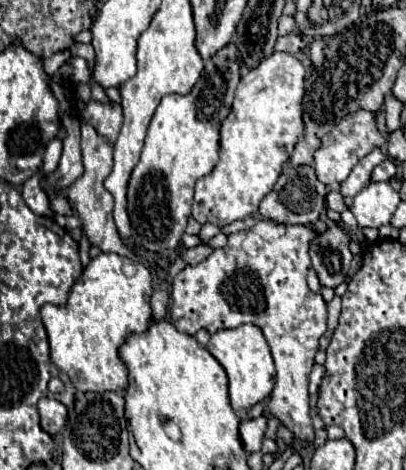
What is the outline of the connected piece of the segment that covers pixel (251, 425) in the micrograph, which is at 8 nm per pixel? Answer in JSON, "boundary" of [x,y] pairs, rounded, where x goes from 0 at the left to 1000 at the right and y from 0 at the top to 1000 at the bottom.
{"boundary":[[[608,887],[594,891],[594,913],[589,913],[589,921],[594,921],[599,947],[603,947],[603,955],[608,955],[613,964],[643,955],[653,904],[658,904],[658,891],[653,891],[653,887],[638,887],[638,891],[623,891],[623,896],[613,896]]]}

